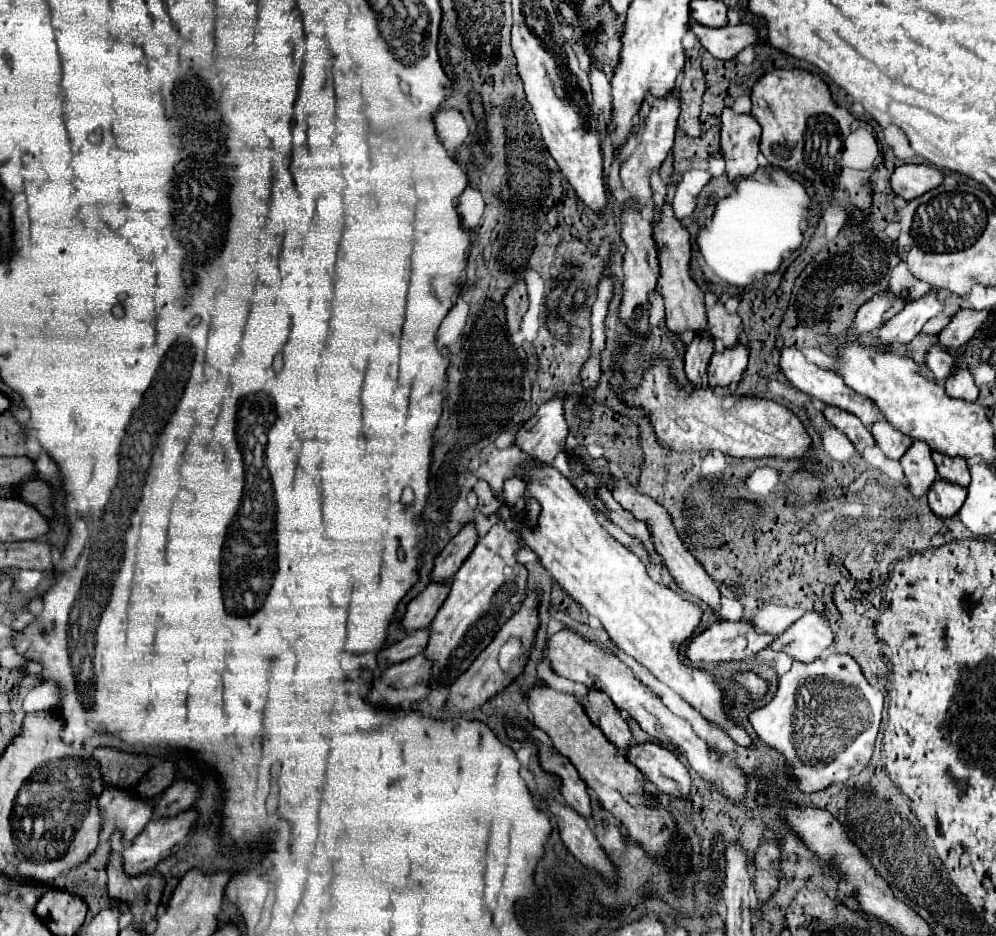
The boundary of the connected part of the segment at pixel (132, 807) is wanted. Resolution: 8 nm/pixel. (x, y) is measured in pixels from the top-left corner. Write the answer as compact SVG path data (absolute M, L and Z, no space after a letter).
M109 786L109 788L103 790L103 794L101 794L99 800L97 800L97 808L99 808L99 812L101 812L103 824L105 824L107 820L111 820L113 826L115 826L115 832L121 834L121 840L123 840L125 844L129 844L129 842L145 828L145 824L153 818L153 804L151 804L151 802L139 800L139 798L131 796L129 790L121 790L121 788L115 788L115 786Z

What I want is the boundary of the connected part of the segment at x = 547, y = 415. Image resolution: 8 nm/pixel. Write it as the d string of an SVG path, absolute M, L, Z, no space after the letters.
M555 396L553 400L545 402L531 420L527 420L521 426L521 430L515 436L515 446L521 448L525 454L529 454L535 462L541 462L541 466L551 466L555 456L559 452L565 452L567 434L569 434L569 430L567 430L565 418L563 418L563 398Z

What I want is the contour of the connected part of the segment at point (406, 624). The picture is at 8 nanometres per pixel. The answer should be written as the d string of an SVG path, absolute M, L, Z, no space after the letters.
M449 582L429 584L415 600L409 602L407 614L403 618L403 628L417 630L417 628L429 626L431 620L435 618L435 614L439 612L439 608L443 606L443 602L447 600L449 590L451 590Z

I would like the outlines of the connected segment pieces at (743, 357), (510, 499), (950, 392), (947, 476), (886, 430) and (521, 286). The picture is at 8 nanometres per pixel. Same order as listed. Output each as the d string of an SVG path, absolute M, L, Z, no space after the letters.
M743 344L735 346L735 350L723 350L723 354L715 354L707 368L709 386L727 388L731 384L739 384L747 368L747 356L749 356L749 348L745 348Z
M521 476L507 478L505 484L503 484L503 494L501 494L503 506L505 506L505 508L513 508L513 506L521 500L525 488L527 488L527 482L525 482Z
M957 360L957 364L959 364L959 370L955 372L955 378L949 378L949 380L945 382L945 386L943 386L945 392L947 392L947 396L959 398L959 400L967 400L967 402L977 400L979 388L975 386L975 382L973 382L973 378L971 378L967 366L961 364L959 360Z
M933 454L933 462L937 466L937 472L941 480L947 480L951 484L967 488L971 478L969 478L969 468L963 458L947 458L945 454Z
M877 422L877 426L871 428L871 434L877 442L877 446L883 450L883 454L891 460L901 460L901 456L909 450L913 444L913 438L907 438L907 434L899 434L889 422Z
M523 280L515 282L513 288L505 296L505 308L507 308L507 328L509 332L519 332L521 328L521 318L527 312L529 300L527 300L527 286Z

